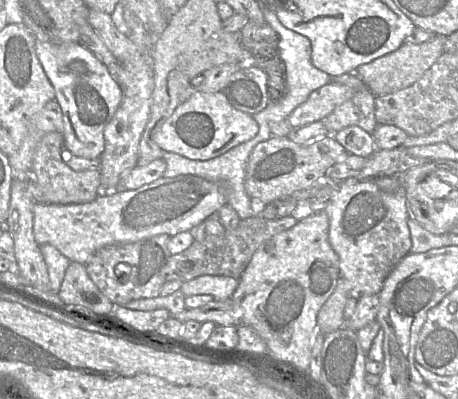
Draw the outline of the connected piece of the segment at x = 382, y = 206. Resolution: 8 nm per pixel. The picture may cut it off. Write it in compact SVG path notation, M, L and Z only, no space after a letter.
M375 179L361 180L353 184L337 184L335 185L335 189L332 192L331 197L326 202L325 212L329 217L329 242L339 256L340 276L342 280L348 284L351 294L356 294L358 296L379 294L391 271L407 254L410 253L412 246L411 235L408 226L408 204L403 187L396 192L385 192L377 185Z

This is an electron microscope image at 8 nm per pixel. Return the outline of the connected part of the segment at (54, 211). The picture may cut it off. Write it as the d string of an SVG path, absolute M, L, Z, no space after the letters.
M196 175L162 177L137 189L118 188L117 192L102 192L93 201L81 204L35 203L33 206L33 234L38 245L51 244L70 262L86 265L101 248L114 244L127 244L160 234L170 237L203 222L227 203L226 195L220 184Z

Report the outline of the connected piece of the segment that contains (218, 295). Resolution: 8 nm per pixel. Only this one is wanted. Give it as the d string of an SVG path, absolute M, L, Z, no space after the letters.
M202 275L183 282L180 290L185 297L212 295L214 300L232 297L239 285L239 279L222 275Z

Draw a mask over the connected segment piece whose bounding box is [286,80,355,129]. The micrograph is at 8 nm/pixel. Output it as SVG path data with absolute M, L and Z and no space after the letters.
M331 80L309 95L287 118L293 129L324 120L337 106L350 99L354 88Z

